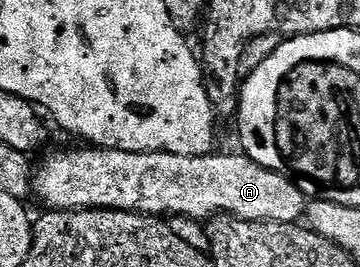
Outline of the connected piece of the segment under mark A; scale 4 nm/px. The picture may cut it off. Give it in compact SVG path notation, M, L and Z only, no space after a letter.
M99 147L80 148L84 149L68 149L65 153L56 153L53 157L46 158L35 170L35 196L40 196L41 203L49 210L121 209L127 213L142 213L149 217L193 217L198 222L217 215L227 215L238 217L241 221L276 221L279 225L299 222L306 213L304 192L294 182L243 155L187 157L169 153L127 153Z

